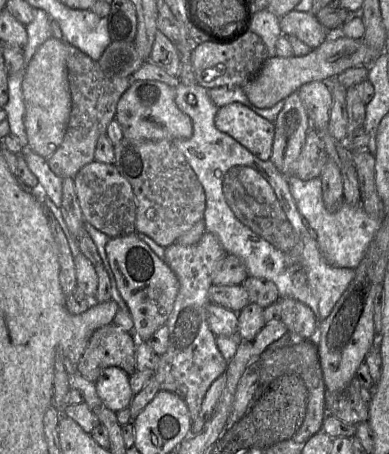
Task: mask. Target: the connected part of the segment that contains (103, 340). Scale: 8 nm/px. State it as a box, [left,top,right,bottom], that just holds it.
[76,323,138,382]

